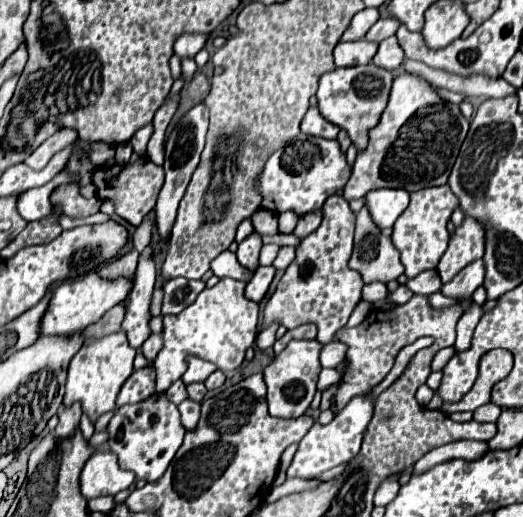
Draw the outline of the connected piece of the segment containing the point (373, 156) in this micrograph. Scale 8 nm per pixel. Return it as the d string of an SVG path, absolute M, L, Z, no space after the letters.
M402 73L394 79L390 101L386 111L382 113L382 119L374 131L370 131L370 143L368 149L358 153L352 175L344 187L344 197L348 201L352 199L362 199L368 191L372 189L382 189L382 187L392 187L392 189L406 189L408 193L420 191L426 187L436 187L444 185L448 181L448 175L452 171L452 165L458 157L460 145L466 139L468 133L468 119L460 113L456 103L444 101L436 89L422 79L416 73Z

